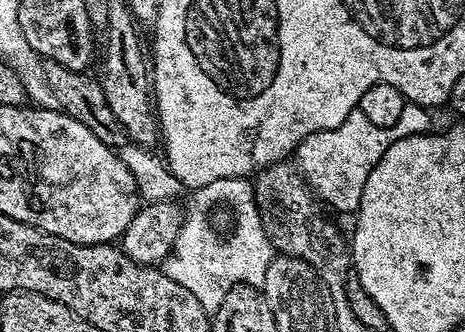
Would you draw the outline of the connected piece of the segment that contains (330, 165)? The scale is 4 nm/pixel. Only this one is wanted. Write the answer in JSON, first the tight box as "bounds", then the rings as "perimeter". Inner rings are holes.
{"bounds":[294,103,433,214],"perimeter":[[[406,103],[402,107],[402,116],[394,127],[374,127],[366,115],[354,111],[346,115],[338,127],[318,131],[306,140],[299,142],[294,150],[294,164],[303,177],[308,188],[325,206],[337,209],[340,213],[355,214],[362,203],[362,191],[366,189],[366,179],[370,179],[370,171],[386,155],[386,151],[398,139],[406,139],[410,135],[422,135],[433,128],[432,117],[422,105]]]}

